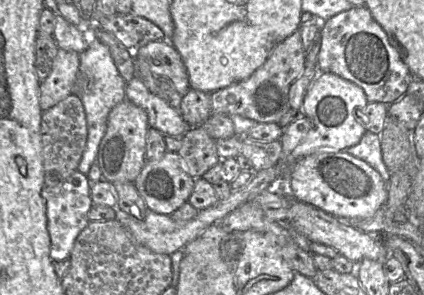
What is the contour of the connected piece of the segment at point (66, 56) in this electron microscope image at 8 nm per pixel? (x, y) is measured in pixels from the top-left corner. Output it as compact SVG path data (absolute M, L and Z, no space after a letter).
M64 49L58 50L51 73L40 84L39 104L42 111L72 94L79 69L80 54Z

